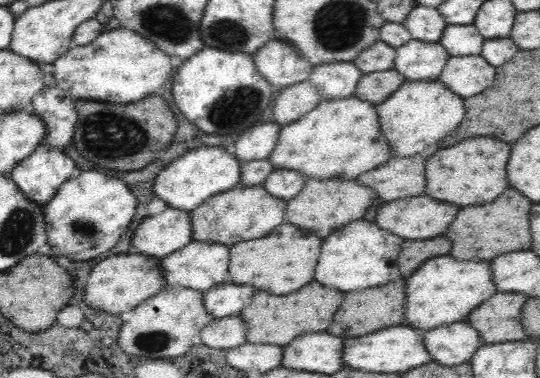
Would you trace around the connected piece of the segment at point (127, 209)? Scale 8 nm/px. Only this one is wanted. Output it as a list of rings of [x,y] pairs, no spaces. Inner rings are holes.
[[[83,171],[79,177],[73,175],[42,207],[51,255],[64,255],[78,262],[110,250],[127,231],[137,211],[136,201],[131,189],[115,177],[107,179],[99,171]]]

